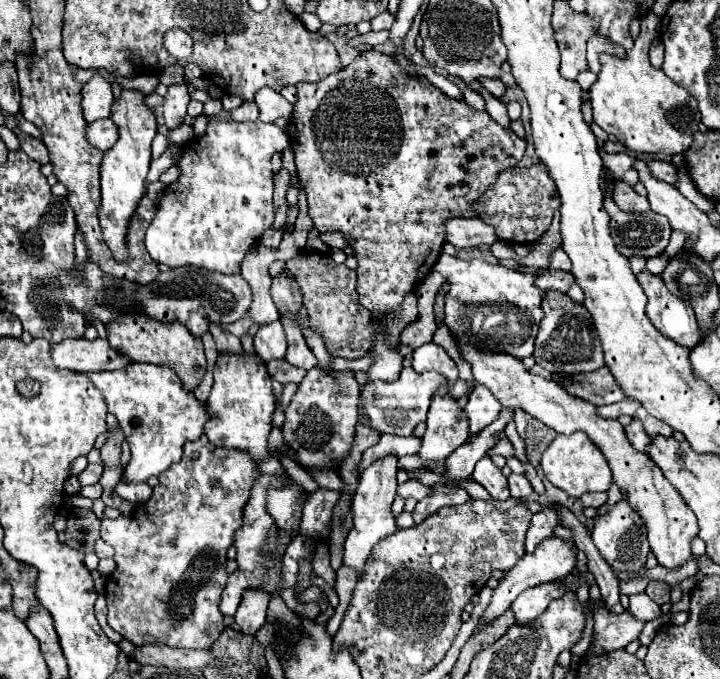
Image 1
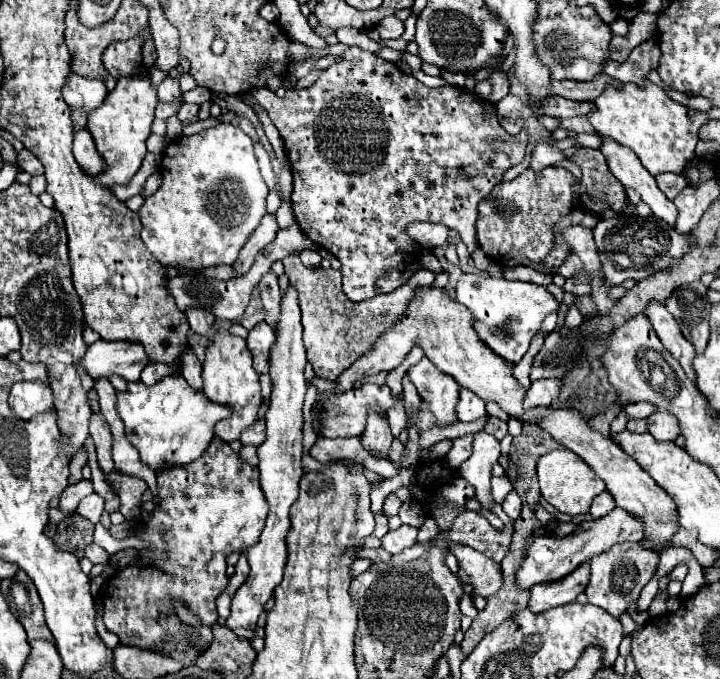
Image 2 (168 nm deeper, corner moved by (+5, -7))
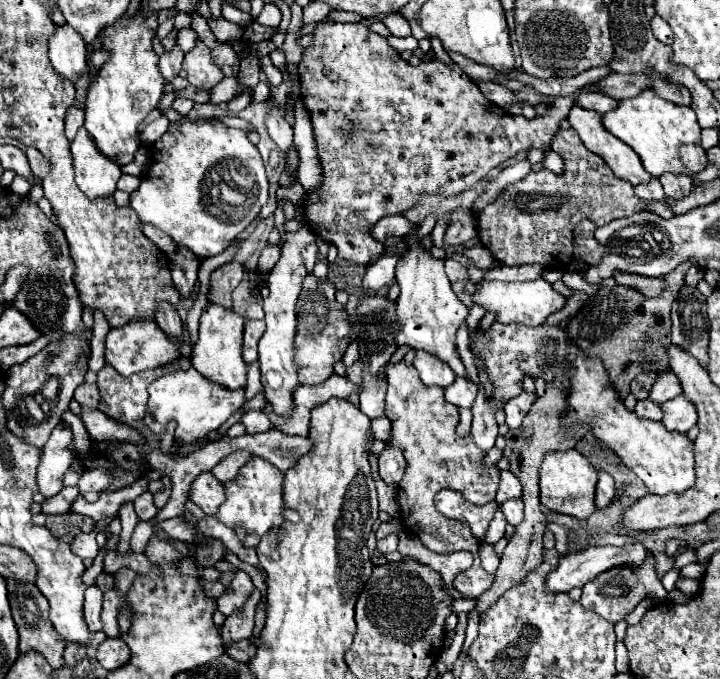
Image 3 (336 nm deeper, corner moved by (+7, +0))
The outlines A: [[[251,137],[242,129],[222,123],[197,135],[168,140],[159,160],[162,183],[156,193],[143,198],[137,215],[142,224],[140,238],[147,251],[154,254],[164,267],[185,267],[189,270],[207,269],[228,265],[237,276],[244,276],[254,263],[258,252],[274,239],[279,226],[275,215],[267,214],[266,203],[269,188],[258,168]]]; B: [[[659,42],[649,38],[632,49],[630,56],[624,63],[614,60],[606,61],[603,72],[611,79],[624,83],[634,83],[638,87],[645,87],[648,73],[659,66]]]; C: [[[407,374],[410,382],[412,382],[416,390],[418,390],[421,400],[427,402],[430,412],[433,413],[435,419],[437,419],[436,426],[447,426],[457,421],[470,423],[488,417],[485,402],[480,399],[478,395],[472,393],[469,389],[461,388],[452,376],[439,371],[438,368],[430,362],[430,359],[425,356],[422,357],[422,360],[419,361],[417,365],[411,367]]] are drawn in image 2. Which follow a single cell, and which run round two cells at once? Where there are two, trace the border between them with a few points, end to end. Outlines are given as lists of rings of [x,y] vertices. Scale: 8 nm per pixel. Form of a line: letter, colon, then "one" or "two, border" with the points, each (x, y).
A: two, border (266, 213), (251, 232), (235, 260), (230, 265)
B: one
C: two, border (460, 387), (454, 407), (454, 413), (458, 420)

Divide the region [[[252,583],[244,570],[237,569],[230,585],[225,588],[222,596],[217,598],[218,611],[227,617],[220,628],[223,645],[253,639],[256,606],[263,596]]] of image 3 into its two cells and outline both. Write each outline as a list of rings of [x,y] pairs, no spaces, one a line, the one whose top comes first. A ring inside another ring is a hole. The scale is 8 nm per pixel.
[[[244,570],[234,571],[234,577],[230,585],[225,588],[225,592],[217,598],[217,609],[226,617],[232,615],[242,608],[248,596],[252,593],[255,586]]]
[[[254,588],[242,608],[226,618],[220,628],[223,645],[243,639],[253,639],[256,606],[263,597],[260,593],[258,588]]]

